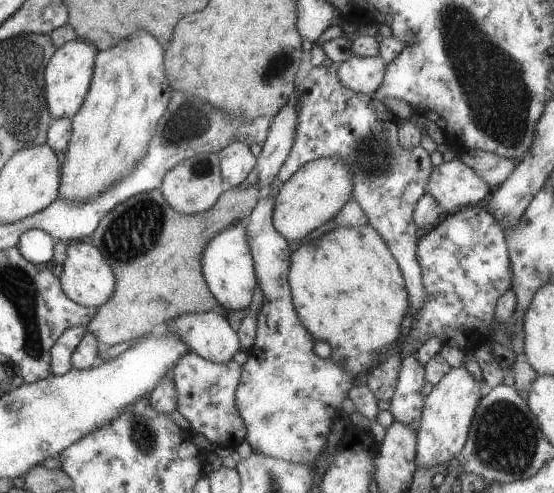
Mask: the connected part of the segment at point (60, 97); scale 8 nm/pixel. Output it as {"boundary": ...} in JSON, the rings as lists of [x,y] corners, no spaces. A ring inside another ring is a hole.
{"boundary":[[[83,40],[71,41],[61,48],[56,48],[55,54],[47,64],[47,72],[45,72],[47,108],[49,108],[52,119],[72,119],[77,114],[87,96],[87,92],[89,92],[98,52],[99,50],[95,48],[94,44]]]}

